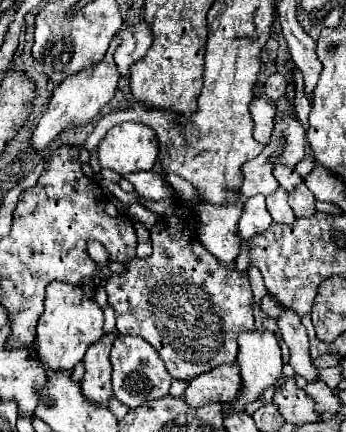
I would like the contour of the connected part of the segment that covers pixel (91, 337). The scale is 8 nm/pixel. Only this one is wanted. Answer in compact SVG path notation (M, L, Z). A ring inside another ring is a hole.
M52 280L50 286L46 286L44 312L38 320L36 352L40 362L48 370L74 370L74 366L84 358L86 350L104 334L102 326L102 308L96 304L94 298L86 296L78 286Z

